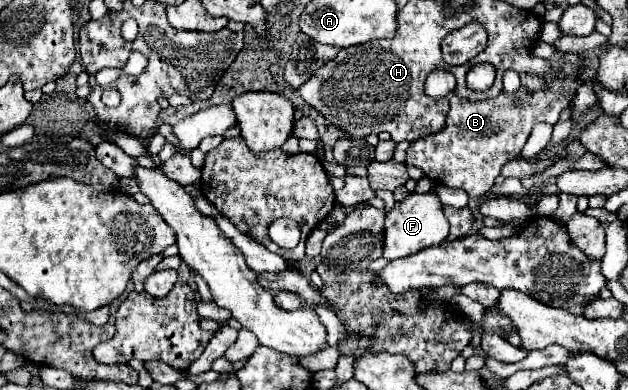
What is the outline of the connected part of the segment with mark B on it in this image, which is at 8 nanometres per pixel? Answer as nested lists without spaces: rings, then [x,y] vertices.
[[[563,54],[559,74],[535,94],[529,94],[529,90],[521,86],[515,94],[501,90],[499,96],[483,102],[451,96],[451,110],[443,130],[411,142],[405,164],[421,168],[425,176],[437,184],[465,190],[469,198],[483,196],[487,190],[491,190],[495,178],[501,174],[503,164],[519,156],[533,126],[539,122],[557,124],[561,110],[571,106],[571,100],[583,82],[579,64],[579,54]]]

